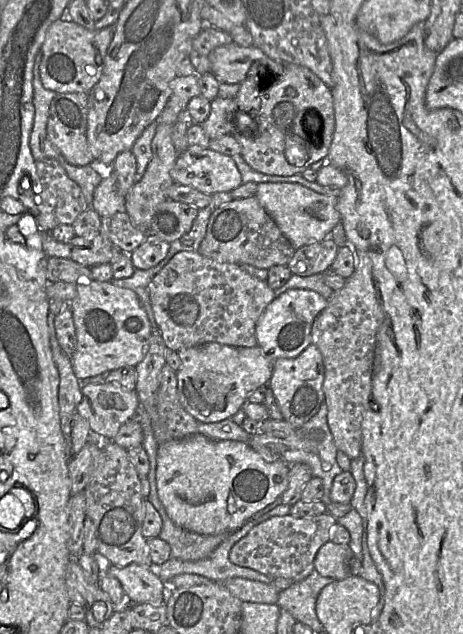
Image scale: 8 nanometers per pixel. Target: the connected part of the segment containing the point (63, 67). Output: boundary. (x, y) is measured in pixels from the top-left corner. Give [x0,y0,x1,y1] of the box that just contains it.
[39,16,116,94]

